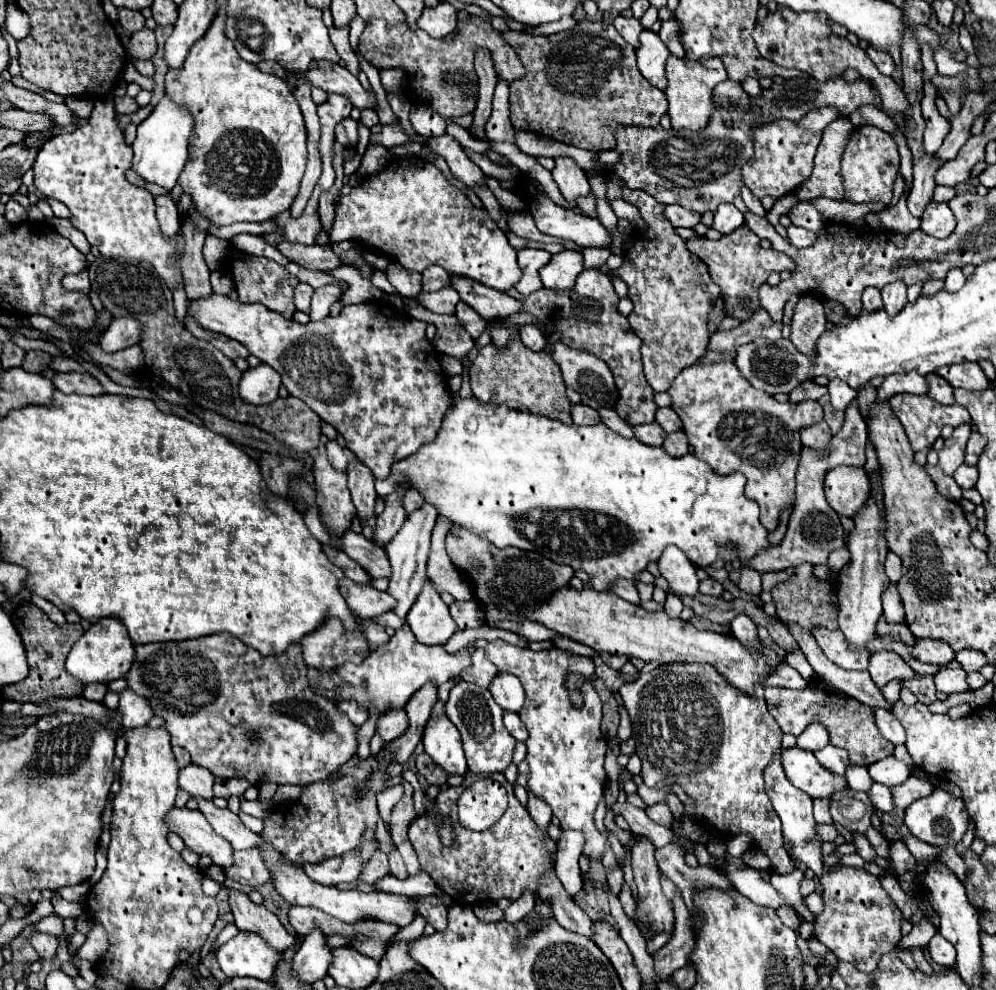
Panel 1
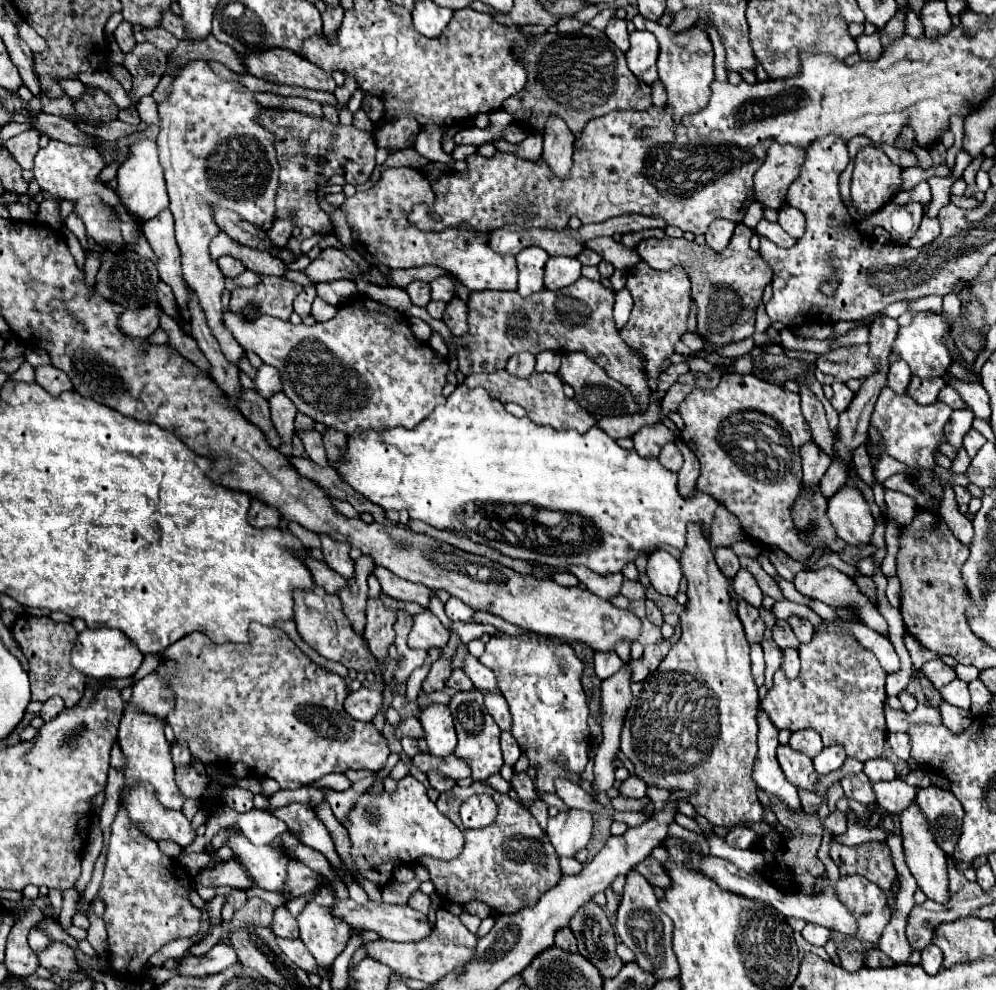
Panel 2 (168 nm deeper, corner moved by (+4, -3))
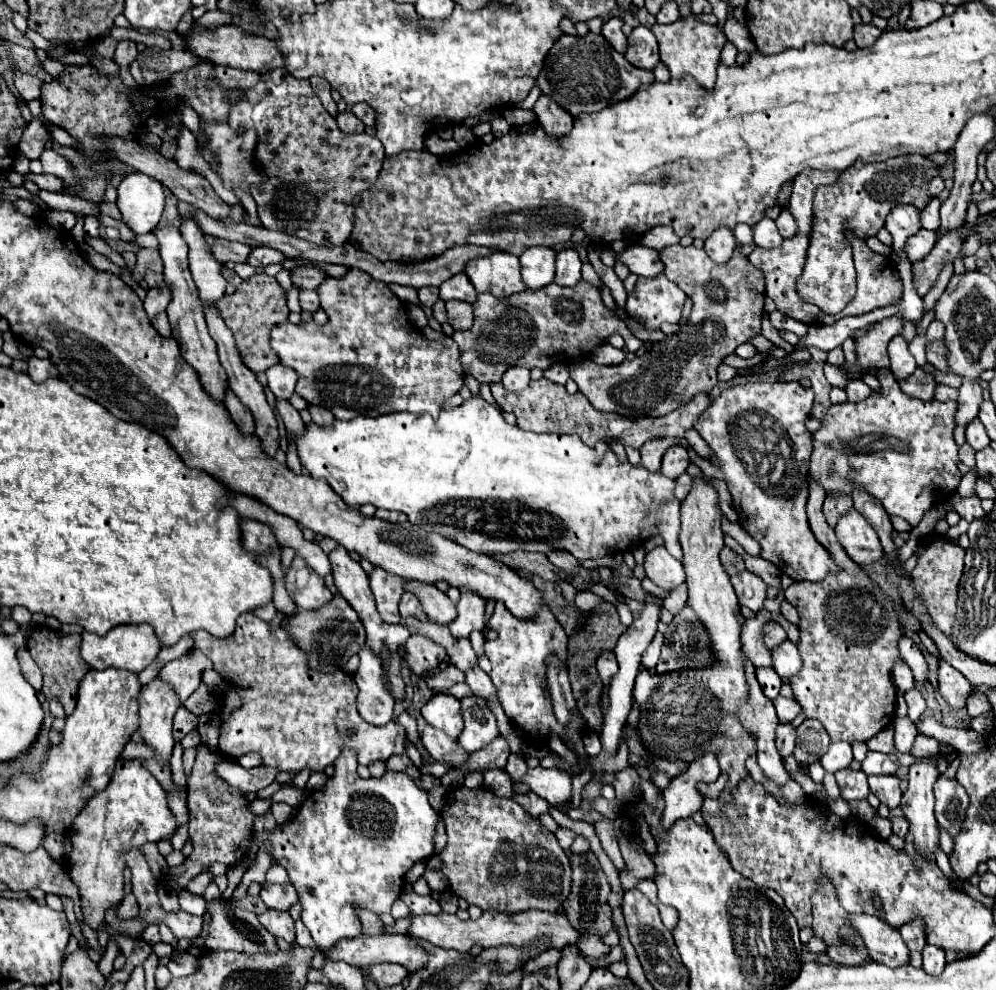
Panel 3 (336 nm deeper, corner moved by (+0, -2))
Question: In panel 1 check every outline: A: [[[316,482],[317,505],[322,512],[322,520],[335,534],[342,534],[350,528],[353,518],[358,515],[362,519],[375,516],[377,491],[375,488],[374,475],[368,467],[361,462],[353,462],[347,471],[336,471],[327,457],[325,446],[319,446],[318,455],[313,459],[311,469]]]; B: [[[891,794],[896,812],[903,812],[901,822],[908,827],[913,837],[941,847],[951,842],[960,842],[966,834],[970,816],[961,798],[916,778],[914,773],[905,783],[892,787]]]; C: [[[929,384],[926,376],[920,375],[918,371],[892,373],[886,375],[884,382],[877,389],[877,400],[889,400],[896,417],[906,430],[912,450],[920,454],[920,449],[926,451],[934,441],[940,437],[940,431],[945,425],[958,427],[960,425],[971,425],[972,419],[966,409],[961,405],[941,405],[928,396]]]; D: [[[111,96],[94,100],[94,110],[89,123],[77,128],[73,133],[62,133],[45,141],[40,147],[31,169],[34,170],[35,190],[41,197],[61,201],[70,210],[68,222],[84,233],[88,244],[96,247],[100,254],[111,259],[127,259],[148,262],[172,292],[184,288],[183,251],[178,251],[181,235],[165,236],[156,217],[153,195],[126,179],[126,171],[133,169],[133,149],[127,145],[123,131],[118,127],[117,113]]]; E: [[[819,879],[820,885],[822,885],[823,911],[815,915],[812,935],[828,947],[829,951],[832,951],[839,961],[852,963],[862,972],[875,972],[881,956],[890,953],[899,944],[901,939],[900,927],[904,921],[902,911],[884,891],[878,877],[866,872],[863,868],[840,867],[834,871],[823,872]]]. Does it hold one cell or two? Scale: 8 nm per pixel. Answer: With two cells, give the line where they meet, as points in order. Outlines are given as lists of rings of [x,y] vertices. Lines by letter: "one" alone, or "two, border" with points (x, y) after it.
A: two, border (347, 471), (347, 487), (357, 514)
B: two, border (935, 788), (927, 797), (912, 802), (902, 811)
C: two, border (926, 394), (912, 394), (900, 391), (889, 400)
D: one
E: one

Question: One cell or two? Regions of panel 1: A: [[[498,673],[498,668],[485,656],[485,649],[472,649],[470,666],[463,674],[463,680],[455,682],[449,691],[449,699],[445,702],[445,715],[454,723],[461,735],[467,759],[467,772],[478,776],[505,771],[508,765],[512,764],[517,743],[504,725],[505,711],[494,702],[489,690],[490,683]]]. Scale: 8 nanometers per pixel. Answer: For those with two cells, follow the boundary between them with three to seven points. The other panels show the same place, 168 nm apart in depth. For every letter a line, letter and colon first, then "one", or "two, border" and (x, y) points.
A: two, border (462, 680), (472, 681), (488, 689)

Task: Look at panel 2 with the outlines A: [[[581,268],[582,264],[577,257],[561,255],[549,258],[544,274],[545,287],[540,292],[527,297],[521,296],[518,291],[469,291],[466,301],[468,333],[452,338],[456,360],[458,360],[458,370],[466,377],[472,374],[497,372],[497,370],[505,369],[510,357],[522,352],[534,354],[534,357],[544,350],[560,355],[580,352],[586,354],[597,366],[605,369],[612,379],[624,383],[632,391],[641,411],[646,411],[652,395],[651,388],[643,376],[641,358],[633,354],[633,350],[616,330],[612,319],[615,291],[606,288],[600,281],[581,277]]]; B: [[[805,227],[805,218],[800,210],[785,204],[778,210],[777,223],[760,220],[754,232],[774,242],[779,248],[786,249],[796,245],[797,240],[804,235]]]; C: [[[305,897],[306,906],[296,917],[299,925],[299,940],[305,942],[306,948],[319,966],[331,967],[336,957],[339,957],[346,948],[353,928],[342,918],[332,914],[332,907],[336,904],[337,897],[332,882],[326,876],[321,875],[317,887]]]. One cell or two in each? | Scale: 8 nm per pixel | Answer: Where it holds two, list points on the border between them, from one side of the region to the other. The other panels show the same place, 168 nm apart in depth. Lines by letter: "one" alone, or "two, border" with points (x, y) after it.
A: two, border (580, 277), (569, 285), (557, 289), (544, 287)
B: two, border (777, 222), (786, 232), (796, 241)
C: one

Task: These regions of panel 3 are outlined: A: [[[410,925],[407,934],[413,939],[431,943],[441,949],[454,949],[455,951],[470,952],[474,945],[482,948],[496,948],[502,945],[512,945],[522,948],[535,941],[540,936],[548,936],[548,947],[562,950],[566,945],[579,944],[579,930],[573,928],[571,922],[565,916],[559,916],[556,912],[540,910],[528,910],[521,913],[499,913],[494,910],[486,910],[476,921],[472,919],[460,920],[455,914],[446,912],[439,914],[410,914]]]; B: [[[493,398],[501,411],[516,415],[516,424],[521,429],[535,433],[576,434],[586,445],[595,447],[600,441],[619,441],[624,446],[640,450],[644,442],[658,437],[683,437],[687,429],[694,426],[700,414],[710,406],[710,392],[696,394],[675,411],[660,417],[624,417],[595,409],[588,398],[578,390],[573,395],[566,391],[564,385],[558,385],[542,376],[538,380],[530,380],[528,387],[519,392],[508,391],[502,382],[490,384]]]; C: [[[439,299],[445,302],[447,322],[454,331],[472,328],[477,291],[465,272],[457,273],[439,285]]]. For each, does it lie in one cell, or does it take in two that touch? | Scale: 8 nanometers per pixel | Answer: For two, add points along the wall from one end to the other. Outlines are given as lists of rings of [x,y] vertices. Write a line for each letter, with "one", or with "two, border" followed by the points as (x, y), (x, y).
A: one
B: one
C: two, border (445, 302), (448, 299), (458, 299), (472, 304)

